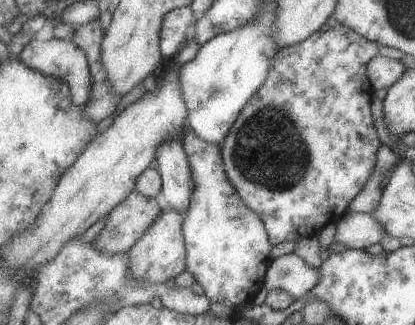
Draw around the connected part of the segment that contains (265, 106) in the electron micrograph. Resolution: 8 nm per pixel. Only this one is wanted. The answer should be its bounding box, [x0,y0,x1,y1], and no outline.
[219,24,380,245]

